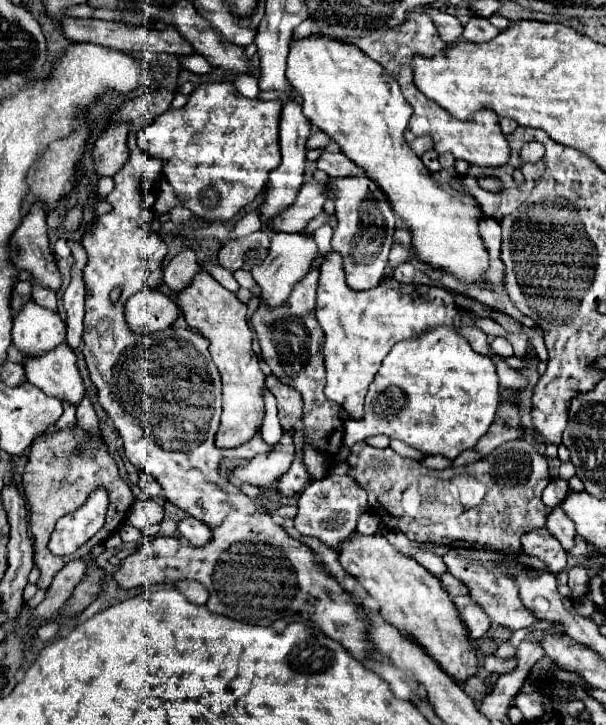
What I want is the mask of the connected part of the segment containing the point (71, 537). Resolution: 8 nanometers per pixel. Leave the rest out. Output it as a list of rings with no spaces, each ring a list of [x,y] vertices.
[[[95,489],[87,503],[71,513],[69,517],[61,517],[55,525],[55,531],[49,539],[49,551],[53,555],[69,555],[75,553],[85,541],[89,541],[105,521],[107,513],[107,491]]]

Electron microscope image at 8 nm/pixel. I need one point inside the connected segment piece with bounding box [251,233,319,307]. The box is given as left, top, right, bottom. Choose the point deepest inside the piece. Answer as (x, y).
(290, 257)

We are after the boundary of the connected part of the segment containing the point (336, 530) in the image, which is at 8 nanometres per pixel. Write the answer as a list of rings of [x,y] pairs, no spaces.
[[[333,475],[323,481],[311,481],[299,497],[299,511],[293,519],[295,529],[305,537],[315,537],[331,549],[347,543],[355,531],[357,519],[367,511],[367,493],[349,475]]]

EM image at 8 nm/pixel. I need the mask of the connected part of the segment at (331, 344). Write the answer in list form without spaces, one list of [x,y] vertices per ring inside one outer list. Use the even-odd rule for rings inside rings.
[[[329,253],[319,265],[317,321],[325,331],[325,395],[339,403],[351,419],[363,419],[363,399],[385,355],[401,339],[411,339],[433,325],[453,325],[457,303],[449,291],[425,285],[403,285],[397,279],[383,279],[369,291],[351,291],[345,283],[343,259]]]

